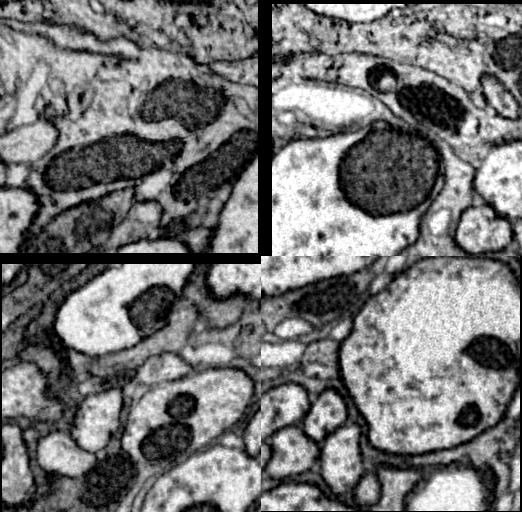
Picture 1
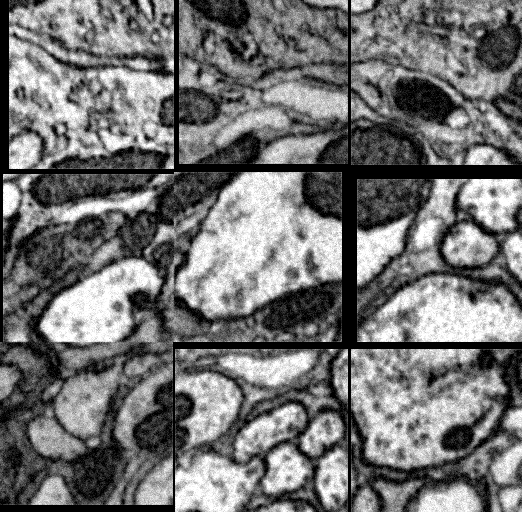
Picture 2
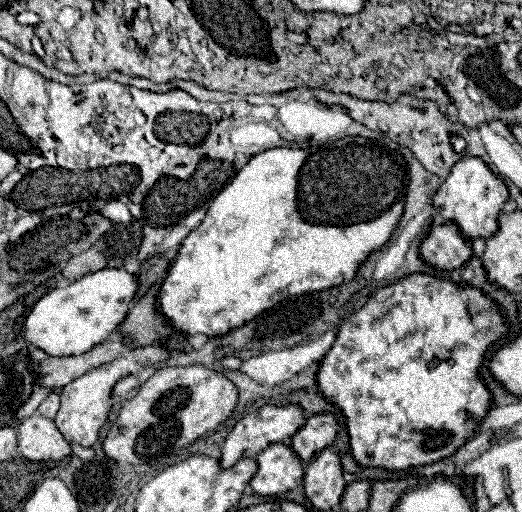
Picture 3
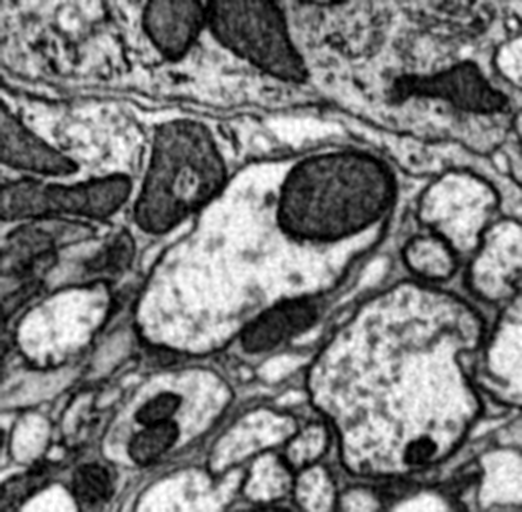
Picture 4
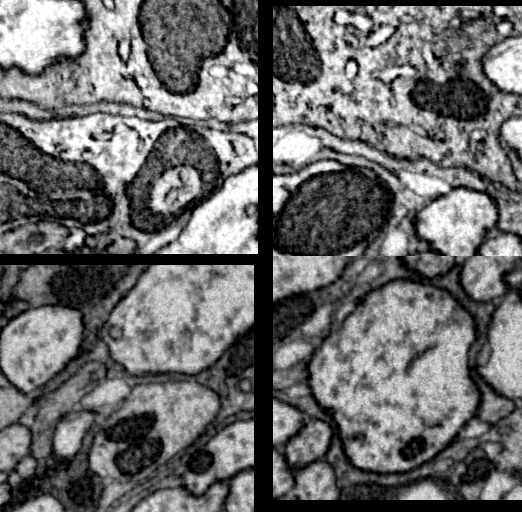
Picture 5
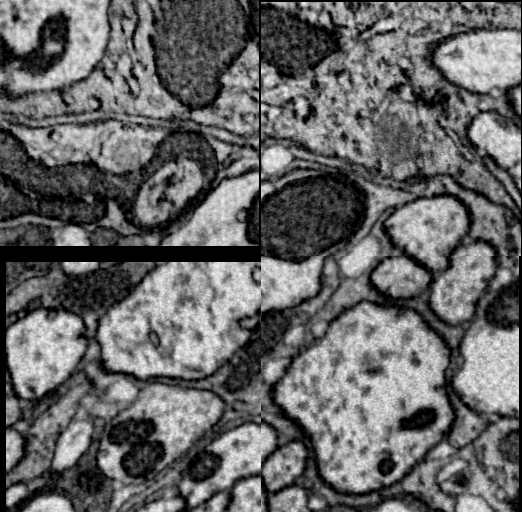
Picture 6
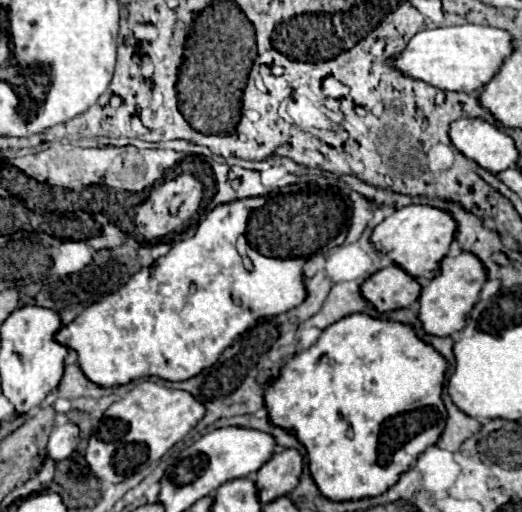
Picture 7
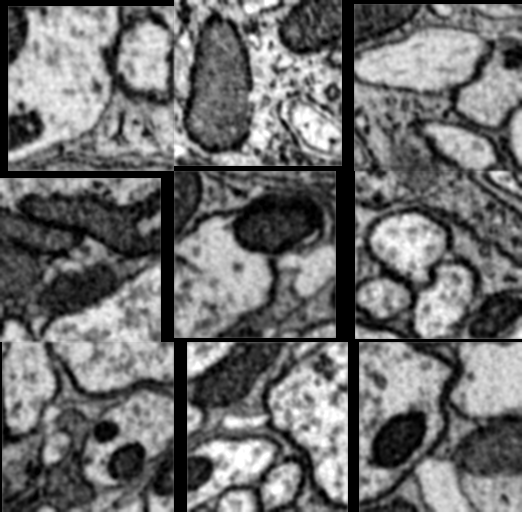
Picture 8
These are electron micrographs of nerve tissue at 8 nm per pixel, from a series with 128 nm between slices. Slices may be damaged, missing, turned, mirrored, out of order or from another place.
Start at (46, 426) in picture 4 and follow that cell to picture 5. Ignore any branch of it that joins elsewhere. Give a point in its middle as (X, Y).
(6, 447)

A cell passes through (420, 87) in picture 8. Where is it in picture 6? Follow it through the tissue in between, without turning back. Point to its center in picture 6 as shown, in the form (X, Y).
(484, 60)

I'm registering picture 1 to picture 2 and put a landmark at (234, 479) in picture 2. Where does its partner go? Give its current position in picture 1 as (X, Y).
(236, 480)

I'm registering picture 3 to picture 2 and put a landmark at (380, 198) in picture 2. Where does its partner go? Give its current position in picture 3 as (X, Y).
(371, 190)

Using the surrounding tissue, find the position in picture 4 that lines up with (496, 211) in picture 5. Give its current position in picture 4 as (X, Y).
(484, 206)

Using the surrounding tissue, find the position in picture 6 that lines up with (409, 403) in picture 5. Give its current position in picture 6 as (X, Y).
(394, 416)

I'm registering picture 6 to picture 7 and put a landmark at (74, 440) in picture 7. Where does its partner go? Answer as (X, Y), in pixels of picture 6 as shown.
(79, 446)

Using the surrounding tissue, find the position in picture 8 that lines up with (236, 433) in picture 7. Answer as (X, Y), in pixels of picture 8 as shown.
(248, 432)

